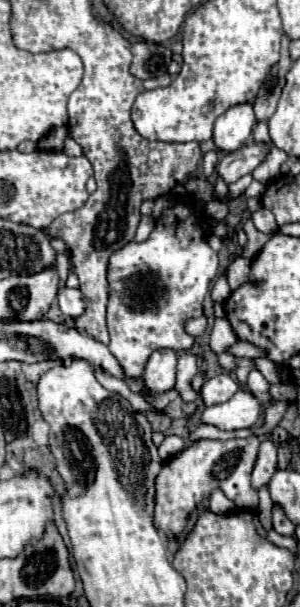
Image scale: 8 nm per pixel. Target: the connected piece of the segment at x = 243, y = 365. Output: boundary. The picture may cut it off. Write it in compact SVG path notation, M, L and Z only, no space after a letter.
M235 357L235 377L239 379L241 385L245 385L247 375L249 375L249 371L251 371L253 367L255 367L253 359L249 359L249 357Z

